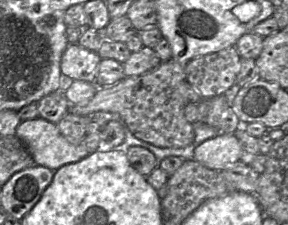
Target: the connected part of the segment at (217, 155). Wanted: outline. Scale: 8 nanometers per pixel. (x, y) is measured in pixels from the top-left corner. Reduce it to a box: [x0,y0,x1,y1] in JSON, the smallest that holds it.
[194,133,241,171]

